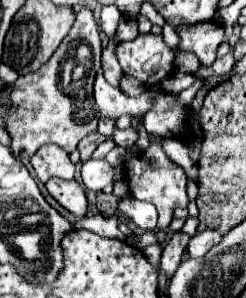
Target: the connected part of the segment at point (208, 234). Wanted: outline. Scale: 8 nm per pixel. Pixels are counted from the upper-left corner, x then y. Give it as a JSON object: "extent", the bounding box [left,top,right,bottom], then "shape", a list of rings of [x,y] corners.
{"extent":[187,230,221,258],"shape":[[[215,230],[197,232],[197,234],[191,238],[187,252],[189,252],[191,258],[201,258],[201,256],[205,256],[205,252],[207,252],[211,246],[215,246],[217,242],[221,242],[221,234],[217,234]]]}

